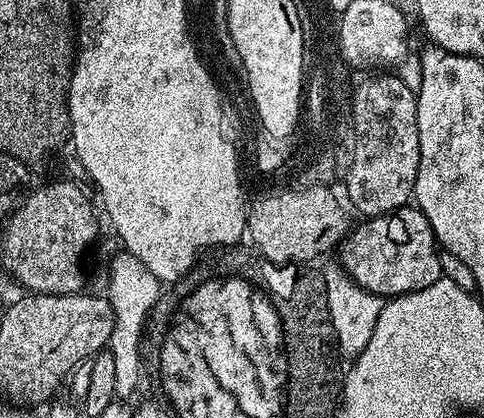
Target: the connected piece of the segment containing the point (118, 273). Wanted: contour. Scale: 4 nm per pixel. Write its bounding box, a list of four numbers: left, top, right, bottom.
[107,253,163,401]

